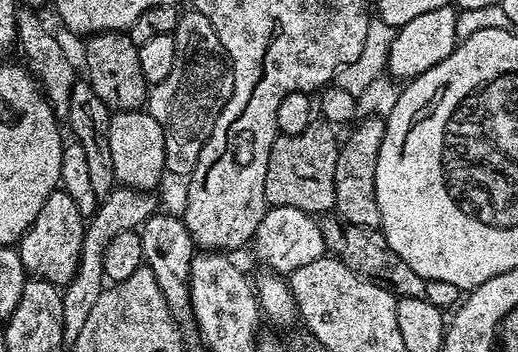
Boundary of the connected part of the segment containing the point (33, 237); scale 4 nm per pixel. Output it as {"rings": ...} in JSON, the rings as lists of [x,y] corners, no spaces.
{"rings":[[[55,188],[48,200],[44,200],[44,208],[36,212],[36,220],[26,229],[16,246],[27,275],[42,278],[59,288],[65,287],[78,267],[85,235],[86,222],[76,200],[72,200],[66,190]]]}

